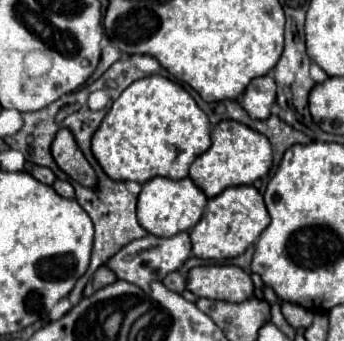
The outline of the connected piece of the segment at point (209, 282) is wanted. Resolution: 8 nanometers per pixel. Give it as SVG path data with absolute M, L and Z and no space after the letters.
M195 266L187 274L187 288L199 298L227 302L243 302L253 296L253 282L239 266Z

